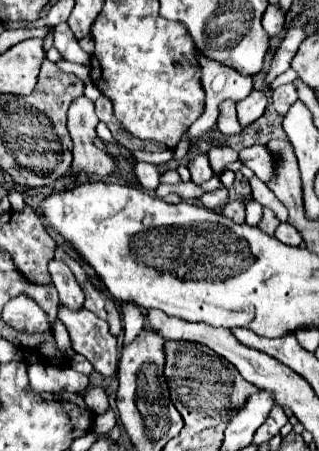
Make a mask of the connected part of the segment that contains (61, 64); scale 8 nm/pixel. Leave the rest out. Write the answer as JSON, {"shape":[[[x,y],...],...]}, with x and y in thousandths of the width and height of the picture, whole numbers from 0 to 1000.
{"shape":[[[204,133],[185,135],[179,144],[194,157],[238,164],[238,169],[248,171],[263,186],[288,180],[282,171],[282,149],[266,149],[260,144],[223,140]]]}

